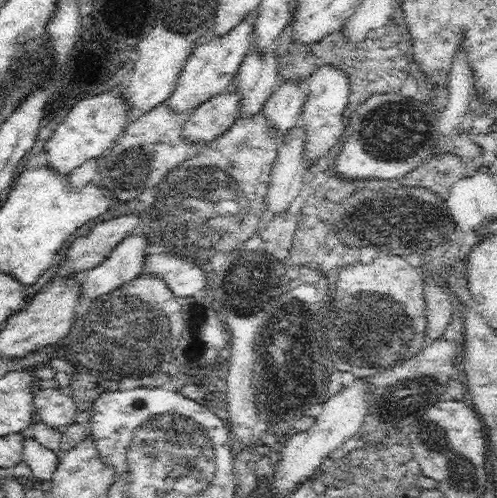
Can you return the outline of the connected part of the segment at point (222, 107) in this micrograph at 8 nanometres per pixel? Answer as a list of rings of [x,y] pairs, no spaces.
[[[231,84],[190,113],[183,126],[182,138],[193,145],[212,142],[241,117],[240,95]]]

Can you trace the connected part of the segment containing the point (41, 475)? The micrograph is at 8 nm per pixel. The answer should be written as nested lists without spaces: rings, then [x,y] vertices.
[[[26,437],[23,446],[23,460],[31,468],[32,477],[37,480],[51,480],[60,455],[42,444]]]

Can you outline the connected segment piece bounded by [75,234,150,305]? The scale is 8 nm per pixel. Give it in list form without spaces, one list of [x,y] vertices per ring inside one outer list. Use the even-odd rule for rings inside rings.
[[[147,234],[124,237],[98,266],[75,274],[82,285],[82,304],[104,297],[122,284],[138,278],[144,272],[144,250],[150,245]]]

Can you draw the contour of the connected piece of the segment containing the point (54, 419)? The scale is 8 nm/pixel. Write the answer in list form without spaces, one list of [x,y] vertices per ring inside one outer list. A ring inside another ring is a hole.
[[[44,388],[35,392],[34,407],[40,414],[41,421],[54,428],[64,424],[70,425],[76,414],[78,402],[63,393],[60,388]]]

